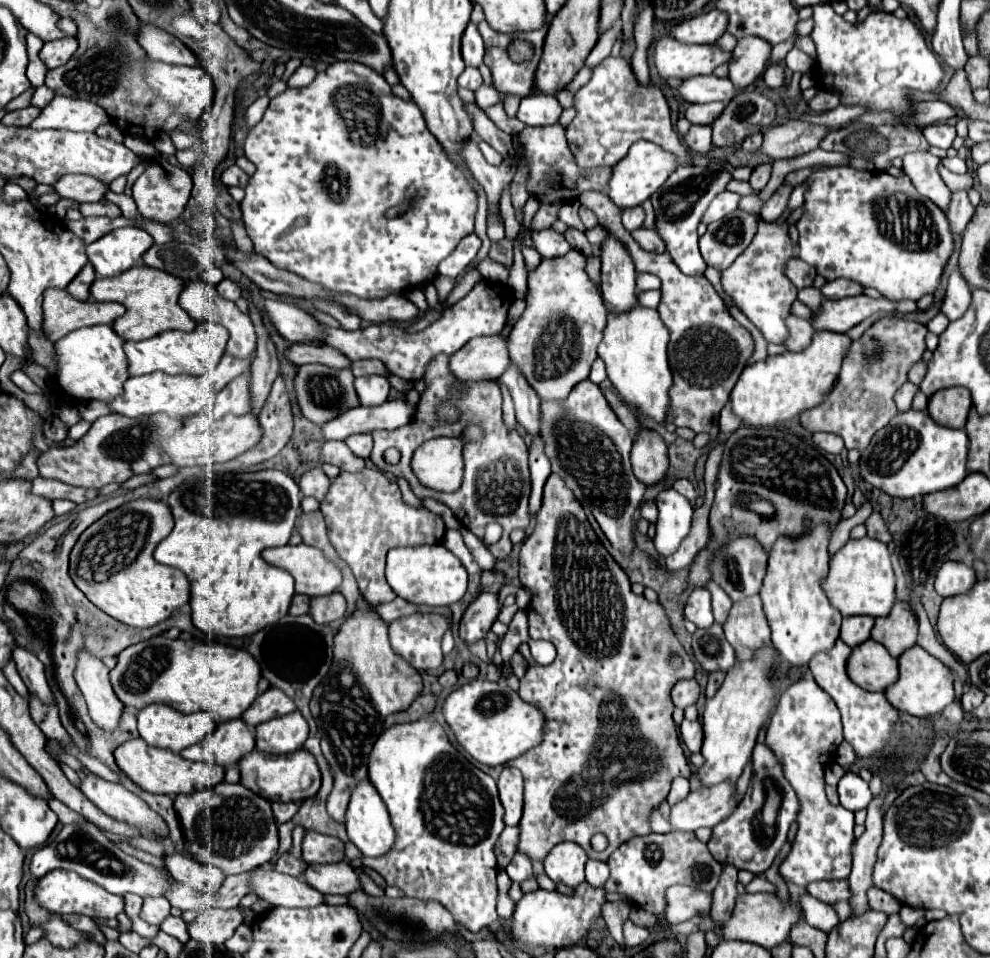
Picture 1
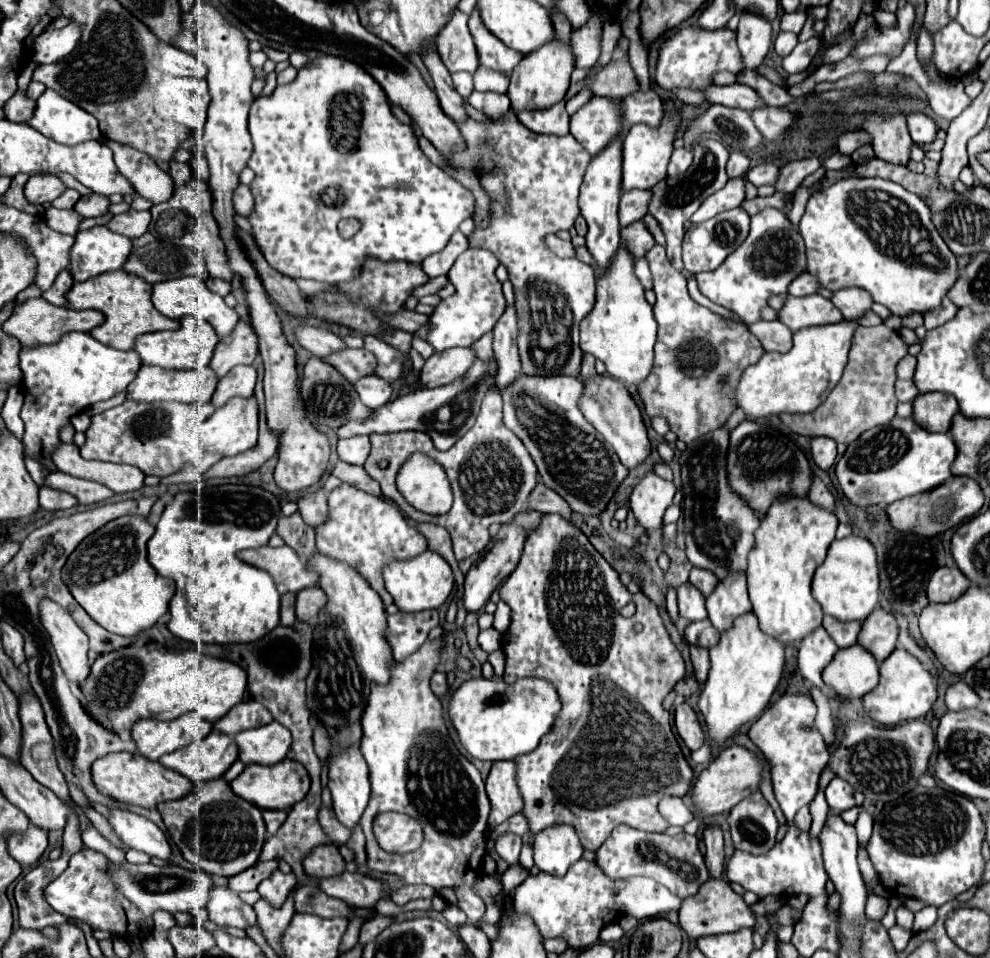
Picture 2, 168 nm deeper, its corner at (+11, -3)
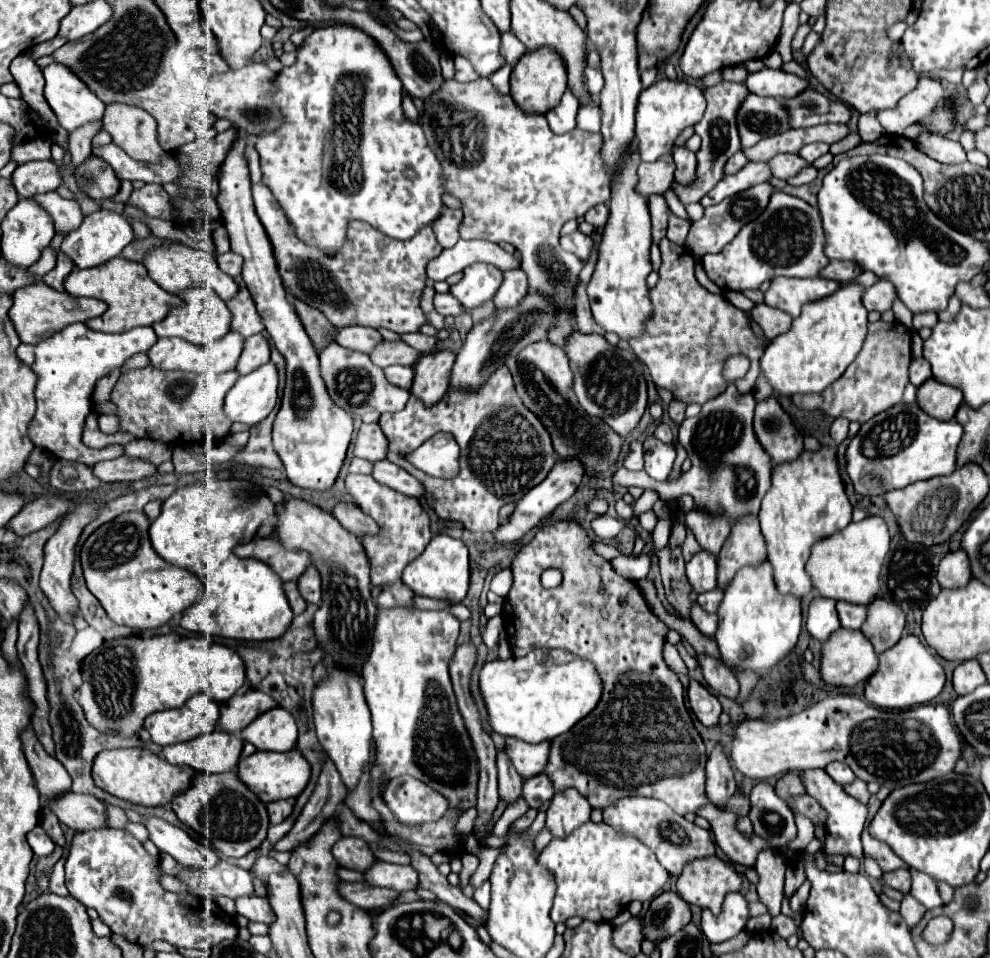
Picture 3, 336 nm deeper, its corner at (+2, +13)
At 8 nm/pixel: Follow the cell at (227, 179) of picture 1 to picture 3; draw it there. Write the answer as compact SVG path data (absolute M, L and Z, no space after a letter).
M252 184L252 194L254 194L256 214L260 216L260 222L264 224L268 238L274 246L274 256L278 260L284 286L292 296L298 296L300 300L306 300L306 304L314 304L314 308L324 312L324 316L332 322L332 326L344 328L344 326L360 324L370 328L388 328L398 334L404 334L404 332L418 332L418 328L426 324L426 316L420 308L420 294L426 286L426 264L432 258L436 258L436 236L432 228L422 228L422 232L418 232L414 240L402 242L402 240L388 238L386 234L378 232L366 222L352 220L346 236L346 248L342 248L342 252L338 252L336 256L326 256L324 252L318 252L318 248L310 248L294 236L280 204L274 200L268 186Z

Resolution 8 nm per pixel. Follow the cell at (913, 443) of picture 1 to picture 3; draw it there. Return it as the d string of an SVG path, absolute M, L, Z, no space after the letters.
M900 402L860 426L846 448L846 472L858 494L886 494L888 490L904 488L910 482L954 472L960 440L962 426L956 420L940 422L922 412L918 404Z

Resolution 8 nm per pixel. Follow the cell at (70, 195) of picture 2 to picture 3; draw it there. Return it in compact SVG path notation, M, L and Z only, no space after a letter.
M102 122L98 124L88 124L88 126L82 126L78 128L78 132L72 132L70 134L70 140L68 140L68 150L70 150L70 156L72 156L72 164L74 166L80 166L82 162L86 162L92 154L92 136L102 128Z

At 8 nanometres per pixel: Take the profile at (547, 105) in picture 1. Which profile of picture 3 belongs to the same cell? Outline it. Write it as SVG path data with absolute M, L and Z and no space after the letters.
M566 88L562 100L546 112L546 120L550 124L552 132L564 134L576 128L576 112L580 108L580 100L574 96L574 92L570 88Z

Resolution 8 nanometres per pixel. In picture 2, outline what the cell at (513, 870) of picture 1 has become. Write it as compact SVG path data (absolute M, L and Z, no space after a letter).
M513 832L503 834L501 838L495 840L495 850L507 864L519 864L521 836L513 836Z

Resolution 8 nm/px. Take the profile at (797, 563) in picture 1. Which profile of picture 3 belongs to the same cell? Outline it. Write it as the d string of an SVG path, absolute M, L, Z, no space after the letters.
M828 446L818 452L806 450L802 452L800 460L776 466L772 472L772 488L762 500L758 520L766 540L768 562L772 564L778 592L804 600L814 590L806 572L810 548L818 540L846 528L852 520L852 505L844 492L836 452Z

